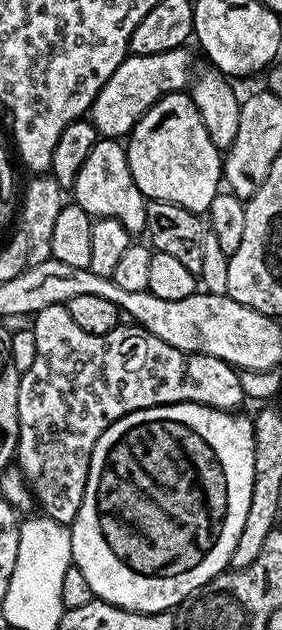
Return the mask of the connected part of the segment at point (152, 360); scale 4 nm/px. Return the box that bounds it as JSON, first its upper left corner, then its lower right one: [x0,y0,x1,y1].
[17,303,245,525]

